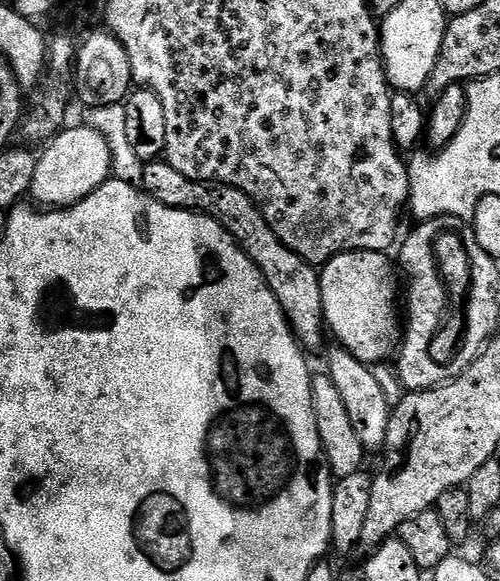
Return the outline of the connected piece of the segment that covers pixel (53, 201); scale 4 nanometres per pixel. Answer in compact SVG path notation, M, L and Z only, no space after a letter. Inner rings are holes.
M75 126L72 130L64 128L42 150L37 157L37 172L33 172L30 197L36 198L34 201L44 207L76 206L112 177L111 146L106 136L91 126Z

